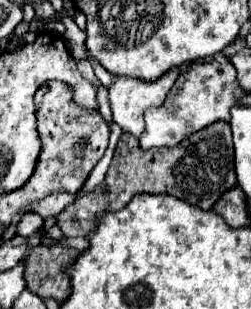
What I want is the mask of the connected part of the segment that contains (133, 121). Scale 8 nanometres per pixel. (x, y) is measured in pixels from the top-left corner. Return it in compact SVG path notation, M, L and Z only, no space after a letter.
M179 69L167 71L157 83L141 83L141 79L121 79L115 77L109 87L109 101L113 111L113 121L129 135L141 137L145 131L143 115L151 107L159 107L165 95L173 87Z

